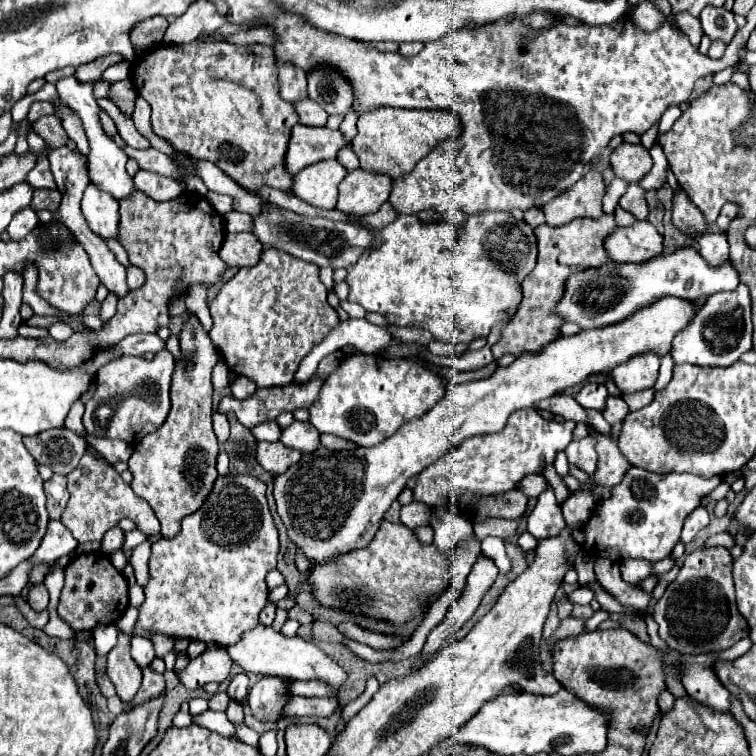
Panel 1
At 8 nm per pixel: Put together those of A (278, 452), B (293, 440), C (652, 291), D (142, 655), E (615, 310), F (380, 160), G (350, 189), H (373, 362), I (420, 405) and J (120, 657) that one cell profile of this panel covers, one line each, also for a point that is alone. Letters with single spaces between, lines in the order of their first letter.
A
B
C E
D
F
G
H I
J

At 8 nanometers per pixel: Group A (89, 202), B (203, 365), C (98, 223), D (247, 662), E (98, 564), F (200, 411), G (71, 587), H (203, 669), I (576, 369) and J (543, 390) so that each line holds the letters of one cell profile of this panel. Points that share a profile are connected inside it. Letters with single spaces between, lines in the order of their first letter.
A C
B F
D
E G
H
I J

